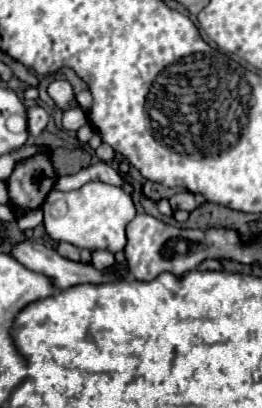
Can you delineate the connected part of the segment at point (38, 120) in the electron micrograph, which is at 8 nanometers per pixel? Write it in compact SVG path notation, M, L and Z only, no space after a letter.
M35 106L35 108L29 108L29 110L27 110L29 132L31 132L33 136L39 136L39 134L45 130L45 126L47 126L47 120L49 120L49 114L47 114L43 108Z

